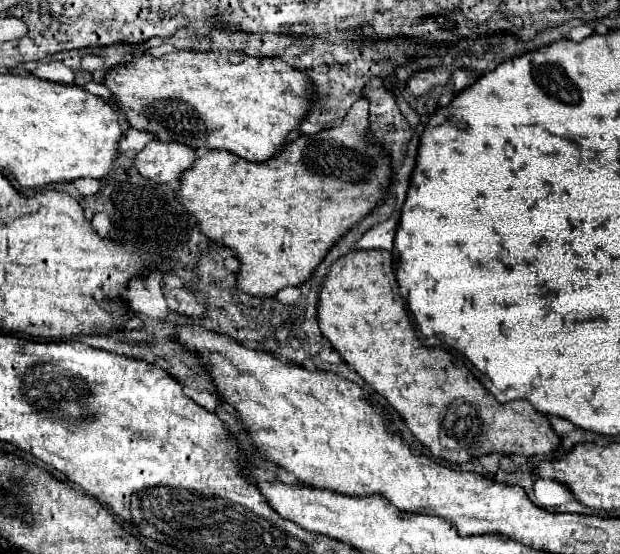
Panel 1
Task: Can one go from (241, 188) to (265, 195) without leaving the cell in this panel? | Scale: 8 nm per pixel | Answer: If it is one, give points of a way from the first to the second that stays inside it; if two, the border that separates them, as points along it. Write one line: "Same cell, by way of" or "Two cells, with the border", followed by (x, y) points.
Same cell, by way of (253, 192)

